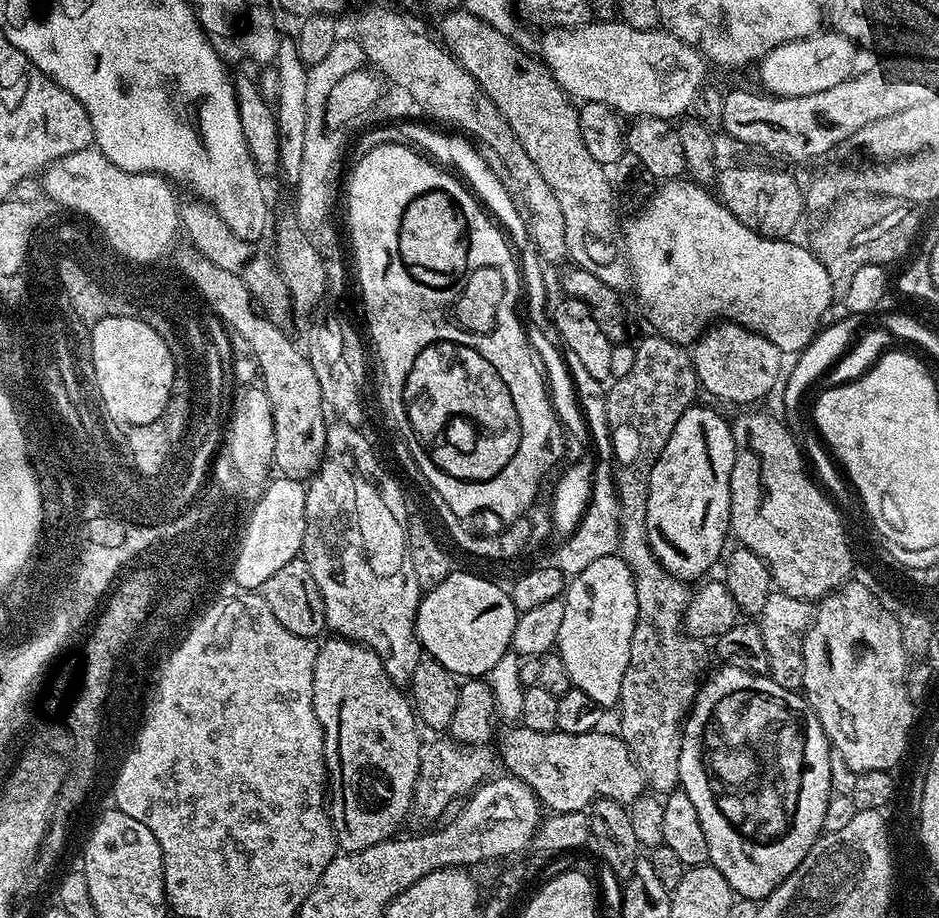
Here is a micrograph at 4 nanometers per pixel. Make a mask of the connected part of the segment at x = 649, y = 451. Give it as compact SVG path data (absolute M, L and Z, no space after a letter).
M648 334L641 344L635 345L634 367L630 374L615 377L604 396L608 430L612 434L612 478L616 482L616 499L620 513L620 546L618 554L630 566L632 577L636 583L638 598L638 614L634 634L630 638L630 662L626 662L626 674L622 674L622 690L620 691L620 729L618 735L624 741L630 754L636 759L637 766L642 770L647 787L656 794L667 794L677 791L680 782L678 758L684 735L684 722L692 711L692 703L700 690L704 672L704 659L710 656L703 639L689 636L684 630L684 612L688 609L690 599L689 585L671 576L654 558L648 541L646 530L646 498L650 470L654 462L662 454L674 426L678 426L678 418L687 408L693 407L692 400L698 393L696 371L692 365L689 349L682 344L676 344L670 338Z

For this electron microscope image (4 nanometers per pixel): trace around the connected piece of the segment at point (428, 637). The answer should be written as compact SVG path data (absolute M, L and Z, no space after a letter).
M453 570L446 582L438 582L438 586L427 589L421 595L416 611L416 637L420 639L420 647L424 652L457 678L484 678L498 660L510 651L517 615L511 595L505 589L503 592L494 581L475 576L472 572Z

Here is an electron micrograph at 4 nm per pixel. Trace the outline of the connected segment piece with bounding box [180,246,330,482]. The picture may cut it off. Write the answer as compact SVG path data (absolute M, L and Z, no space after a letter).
M191 246L185 247L185 249L185 252L180 256L181 270L192 279L193 286L202 294L200 296L204 304L221 320L224 327L233 333L236 331L248 343L249 350L256 355L256 364L260 367L262 378L260 380L269 396L273 412L274 438L277 439L277 442L274 443L275 471L281 477L290 480L307 481L319 468L320 462L324 458L330 427L329 421L324 421L326 405L322 398L322 390L318 386L318 378L314 375L314 366L310 366L307 355L301 349L300 352L296 349L295 342L284 333L285 329L281 325L273 323L260 311L239 274L210 262L201 252Z

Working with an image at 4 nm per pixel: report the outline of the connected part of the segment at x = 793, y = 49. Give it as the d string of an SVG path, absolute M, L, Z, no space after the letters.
M821 30L814 36L791 40L778 45L759 60L759 87L770 96L819 94L822 90L830 90L830 86L838 86L838 82L847 80L857 71L856 52L857 45L850 38L831 30Z

